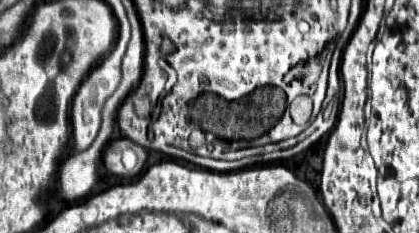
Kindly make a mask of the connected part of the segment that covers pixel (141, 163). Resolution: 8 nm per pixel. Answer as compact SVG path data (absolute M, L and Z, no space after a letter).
M112 139L104 149L102 163L112 175L133 178L143 171L147 158L147 150L130 139Z

